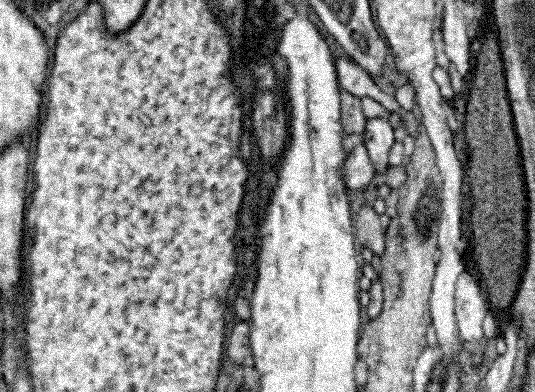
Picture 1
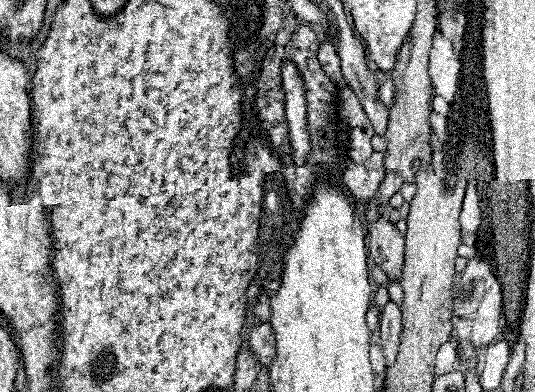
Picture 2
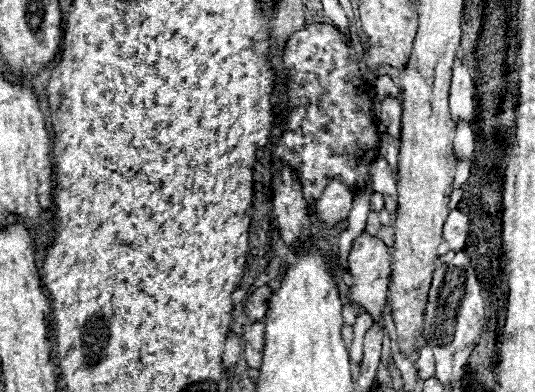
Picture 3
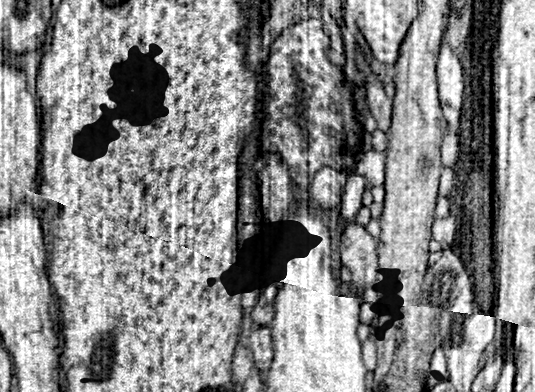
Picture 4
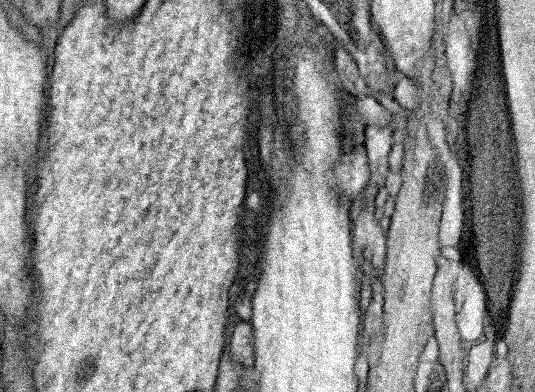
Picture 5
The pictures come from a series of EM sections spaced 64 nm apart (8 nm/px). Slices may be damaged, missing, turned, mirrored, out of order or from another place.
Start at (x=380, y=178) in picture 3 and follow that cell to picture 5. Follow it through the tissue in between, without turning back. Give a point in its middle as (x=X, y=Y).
(x=397, y=155)

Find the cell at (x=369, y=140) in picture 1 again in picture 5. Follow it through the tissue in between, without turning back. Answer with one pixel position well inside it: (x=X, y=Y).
(x=378, y=142)

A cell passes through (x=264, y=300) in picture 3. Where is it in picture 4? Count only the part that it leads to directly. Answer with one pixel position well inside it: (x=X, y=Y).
(x=262, y=315)

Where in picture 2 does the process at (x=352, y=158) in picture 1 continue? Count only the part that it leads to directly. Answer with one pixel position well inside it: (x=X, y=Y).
(x=363, y=179)

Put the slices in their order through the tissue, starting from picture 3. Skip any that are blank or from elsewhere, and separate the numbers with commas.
3, 4, 2, 5, 1

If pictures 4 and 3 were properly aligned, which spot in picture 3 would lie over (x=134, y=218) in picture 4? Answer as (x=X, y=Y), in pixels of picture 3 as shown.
(x=145, y=222)

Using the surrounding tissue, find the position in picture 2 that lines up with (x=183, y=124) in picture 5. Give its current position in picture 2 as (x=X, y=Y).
(x=166, y=125)

